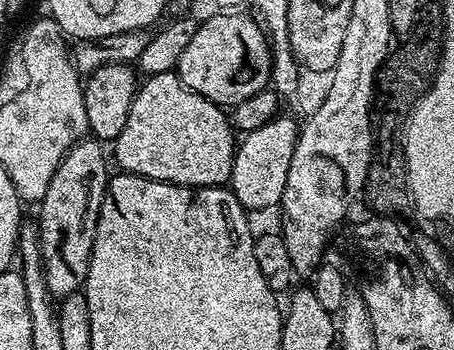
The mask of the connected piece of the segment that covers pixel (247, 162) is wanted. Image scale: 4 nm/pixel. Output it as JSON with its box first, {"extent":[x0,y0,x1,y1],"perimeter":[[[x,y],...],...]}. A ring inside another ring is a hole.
{"extent":[229,115,298,212],"perimeter":[[[278,115],[264,126],[247,132],[237,144],[229,184],[247,212],[277,208],[281,204],[298,131],[296,121],[294,123],[290,118]]]}

